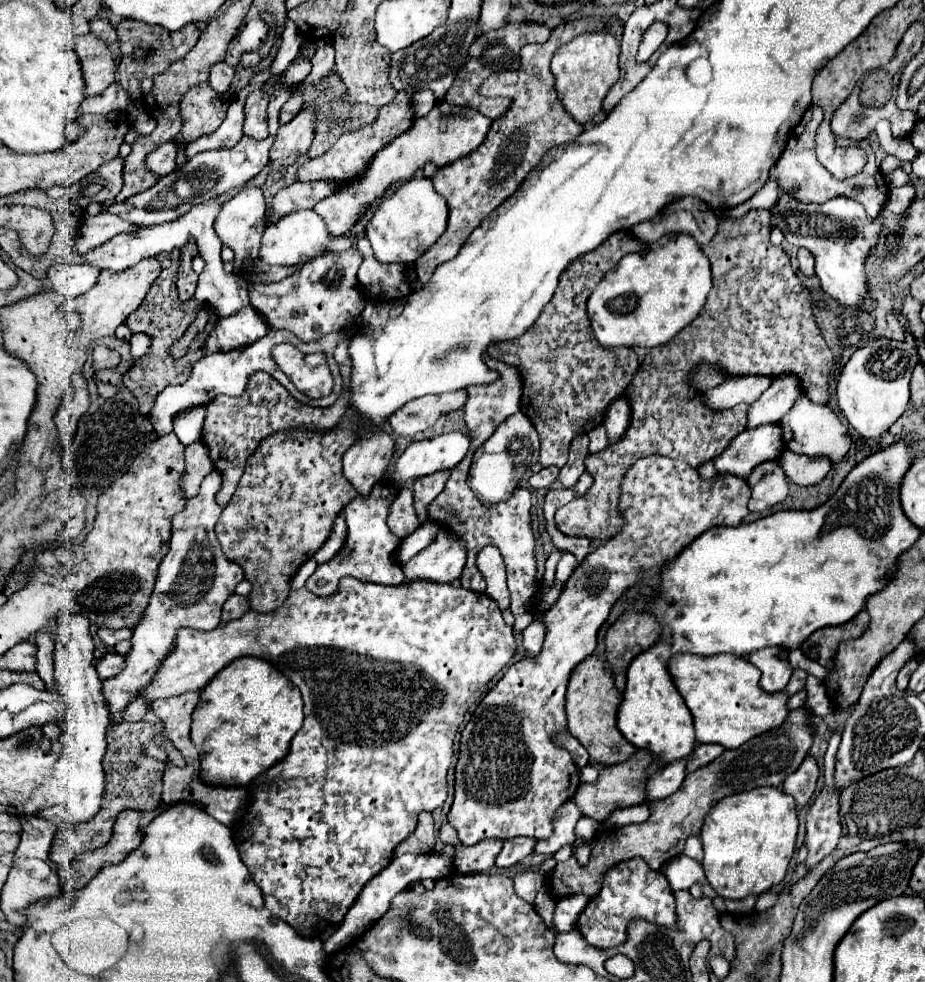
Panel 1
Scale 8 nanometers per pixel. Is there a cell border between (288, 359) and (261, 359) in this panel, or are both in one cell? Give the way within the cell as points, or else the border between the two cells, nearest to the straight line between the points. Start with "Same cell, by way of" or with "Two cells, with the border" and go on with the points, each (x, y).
Two cells, with the border (272, 349), (272, 356), (280, 370), (287, 375), (287, 378), (291, 380), (297, 390), (306, 395)

